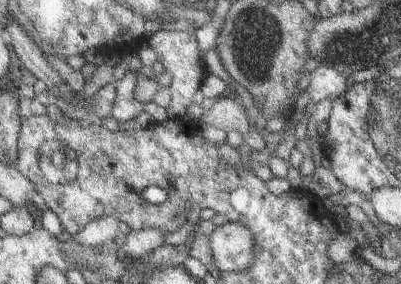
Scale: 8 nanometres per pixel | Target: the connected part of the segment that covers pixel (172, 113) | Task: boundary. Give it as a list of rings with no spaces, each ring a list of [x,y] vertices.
[[[161,30],[151,37],[149,50],[153,49],[156,51],[156,57],[173,78],[170,87],[173,98],[168,107],[169,118],[180,118],[182,115],[188,118],[188,108],[194,103],[196,92],[202,88],[202,82],[209,74],[197,34],[179,30]]]

